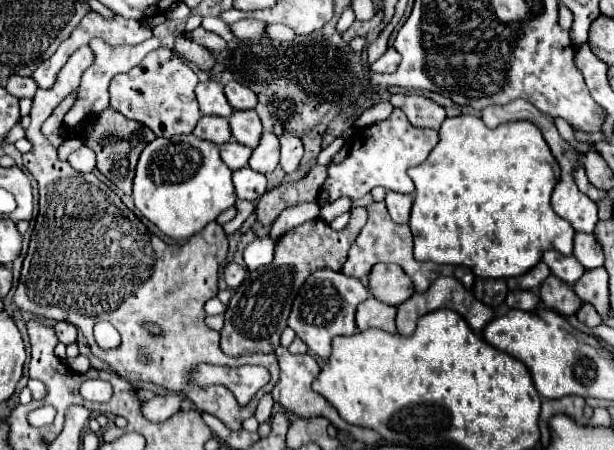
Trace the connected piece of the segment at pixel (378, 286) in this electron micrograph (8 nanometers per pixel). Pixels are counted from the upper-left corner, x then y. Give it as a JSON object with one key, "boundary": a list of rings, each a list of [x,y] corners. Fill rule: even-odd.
{"boundary":[[[376,264],[370,270],[368,290],[376,300],[390,306],[398,306],[414,294],[412,280],[396,264]]]}

